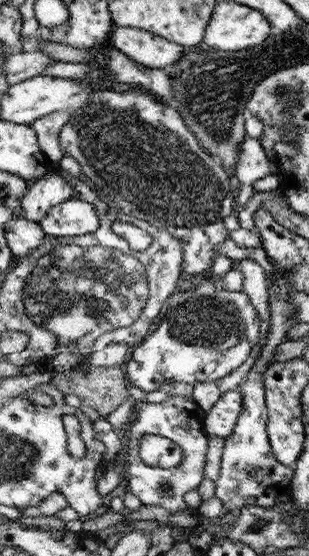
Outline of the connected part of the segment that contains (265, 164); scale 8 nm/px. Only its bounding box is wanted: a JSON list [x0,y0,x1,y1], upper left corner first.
[236,136,276,211]

